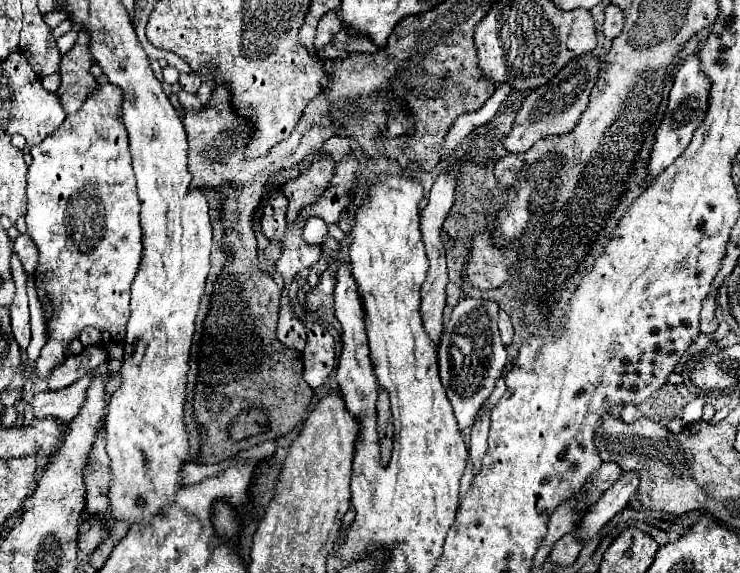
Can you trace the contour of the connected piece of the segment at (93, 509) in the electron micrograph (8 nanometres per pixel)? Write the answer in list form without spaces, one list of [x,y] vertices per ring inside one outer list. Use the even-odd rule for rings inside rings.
[[[100,426],[96,434],[96,442],[90,450],[90,458],[84,472],[86,482],[86,510],[88,514],[100,514],[108,508],[108,486],[110,486],[110,460],[104,450],[104,426]]]

